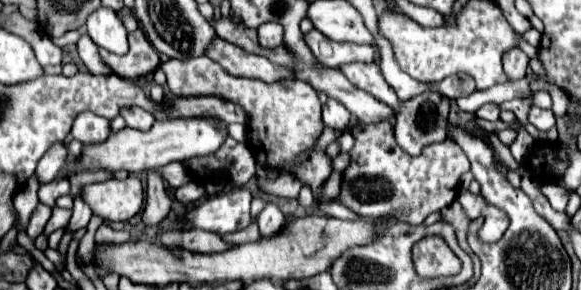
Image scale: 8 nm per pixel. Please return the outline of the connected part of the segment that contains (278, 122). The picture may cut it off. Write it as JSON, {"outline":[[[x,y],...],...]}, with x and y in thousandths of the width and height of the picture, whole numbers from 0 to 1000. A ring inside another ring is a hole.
{"outline":[[[346,190],[332,203],[291,203],[277,217],[287,259],[287,293],[298,334],[336,334],[336,328],[373,328],[411,362],[429,403],[429,507],[439,528],[446,569],[460,583],[497,576],[522,638],[532,638],[542,700],[556,700],[552,645],[573,590],[573,548],[549,521],[546,479],[556,452],[552,348],[546,314],[518,272],[487,272],[473,286],[453,286],[449,272],[401,266],[377,217]],[[528,528],[532,548],[515,555],[515,534]]]}

